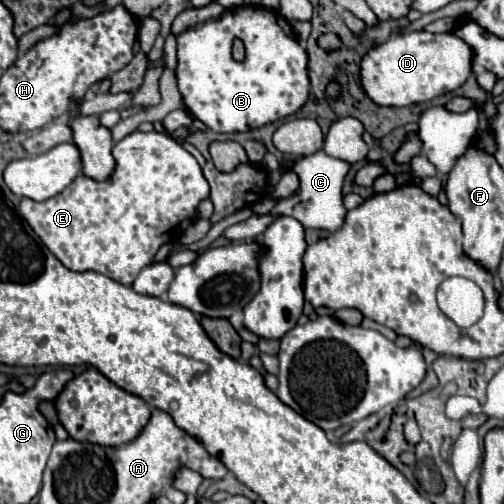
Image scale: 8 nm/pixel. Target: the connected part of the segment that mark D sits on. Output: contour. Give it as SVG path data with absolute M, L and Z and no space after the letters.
M406 32L376 46L364 56L362 82L366 94L380 106L412 106L460 88L472 74L472 48L456 34Z

